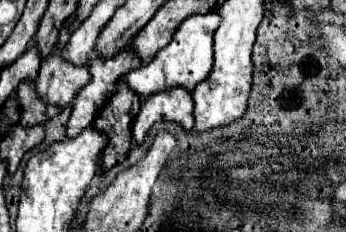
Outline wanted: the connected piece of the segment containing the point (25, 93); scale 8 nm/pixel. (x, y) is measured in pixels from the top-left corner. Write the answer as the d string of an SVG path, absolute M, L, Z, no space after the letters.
M22 81L18 85L18 97L20 97L20 105L22 105L20 123L24 123L24 125L46 123L48 119L52 119L54 115L60 113L58 105L48 105L48 103L44 103L44 99L38 97L34 81Z

